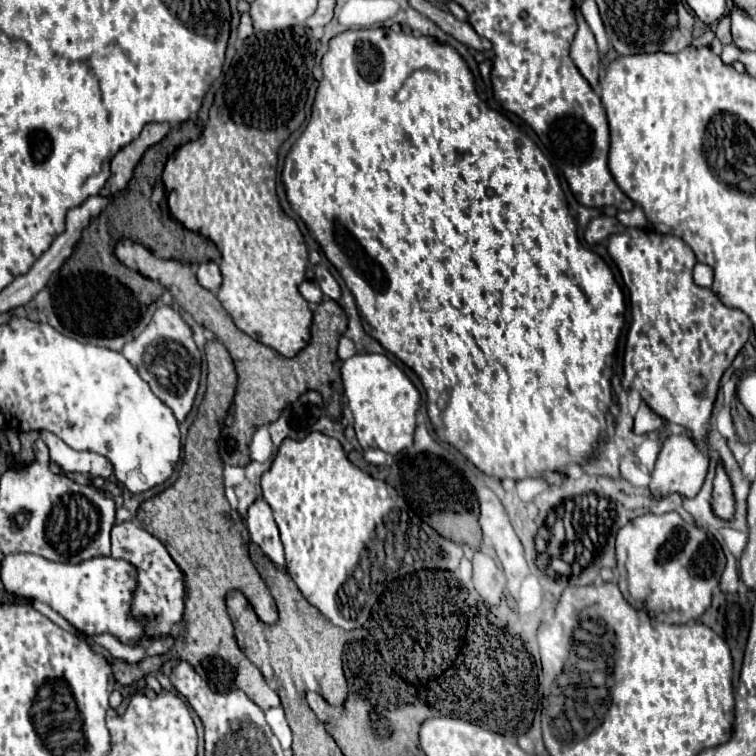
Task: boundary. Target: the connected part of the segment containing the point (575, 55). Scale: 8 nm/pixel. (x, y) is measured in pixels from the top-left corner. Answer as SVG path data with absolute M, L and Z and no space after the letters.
M578 15L578 33L570 45L570 57L572 57L574 65L578 67L578 71L582 73L582 77L590 83L590 87L598 89L600 55L596 49L594 33L590 31L590 27L582 19L582 15Z

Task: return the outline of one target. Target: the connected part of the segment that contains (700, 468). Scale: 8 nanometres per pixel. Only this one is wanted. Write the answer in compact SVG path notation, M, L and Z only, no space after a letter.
M670 435L662 443L656 467L652 471L650 489L652 489L654 497L668 495L672 491L678 491L684 497L696 497L696 493L700 491L704 477L708 473L708 463L710 463L708 455L698 447L698 443L690 435Z

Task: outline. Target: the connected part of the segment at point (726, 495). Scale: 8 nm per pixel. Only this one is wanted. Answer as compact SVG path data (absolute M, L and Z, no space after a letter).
M724 469L716 471L714 479L714 499L712 499L716 515L722 519L730 519L734 515L734 497L732 497L732 485Z

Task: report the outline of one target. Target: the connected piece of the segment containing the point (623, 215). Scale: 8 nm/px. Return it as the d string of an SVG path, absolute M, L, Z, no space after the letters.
M634 205L634 209L630 209L630 211L620 211L616 215L616 219L626 227L646 227L646 223L648 223L640 205Z

